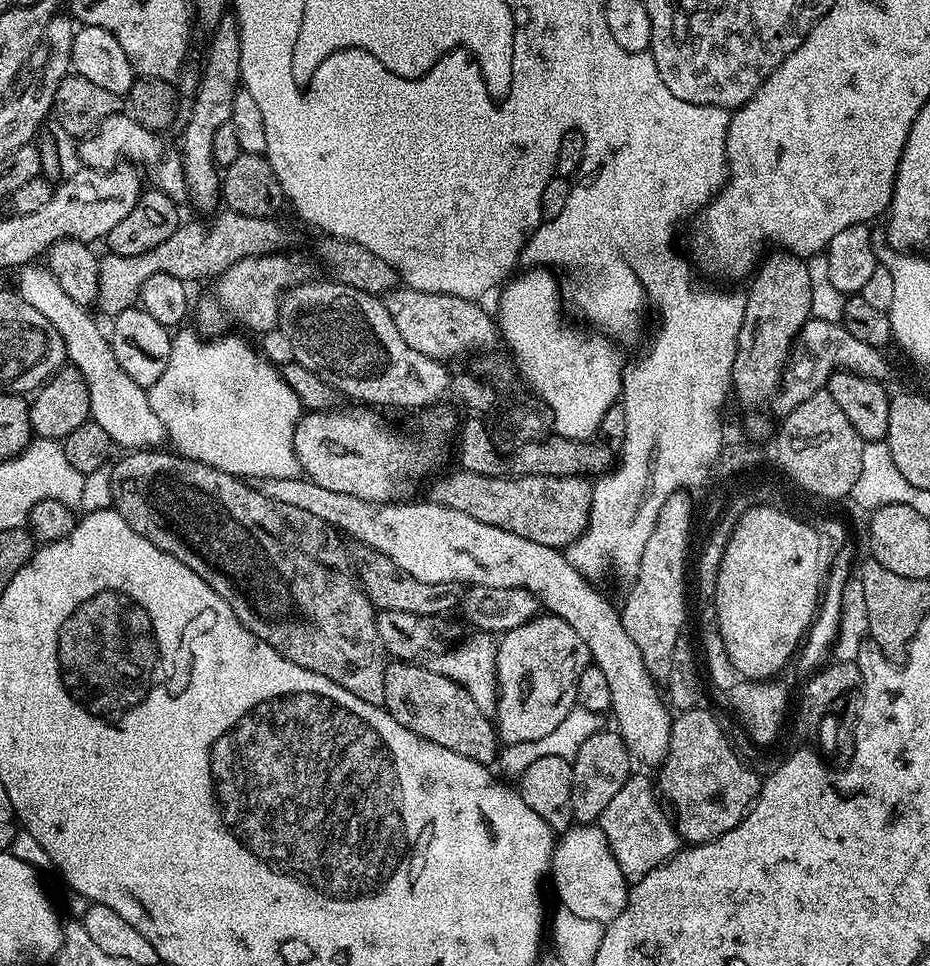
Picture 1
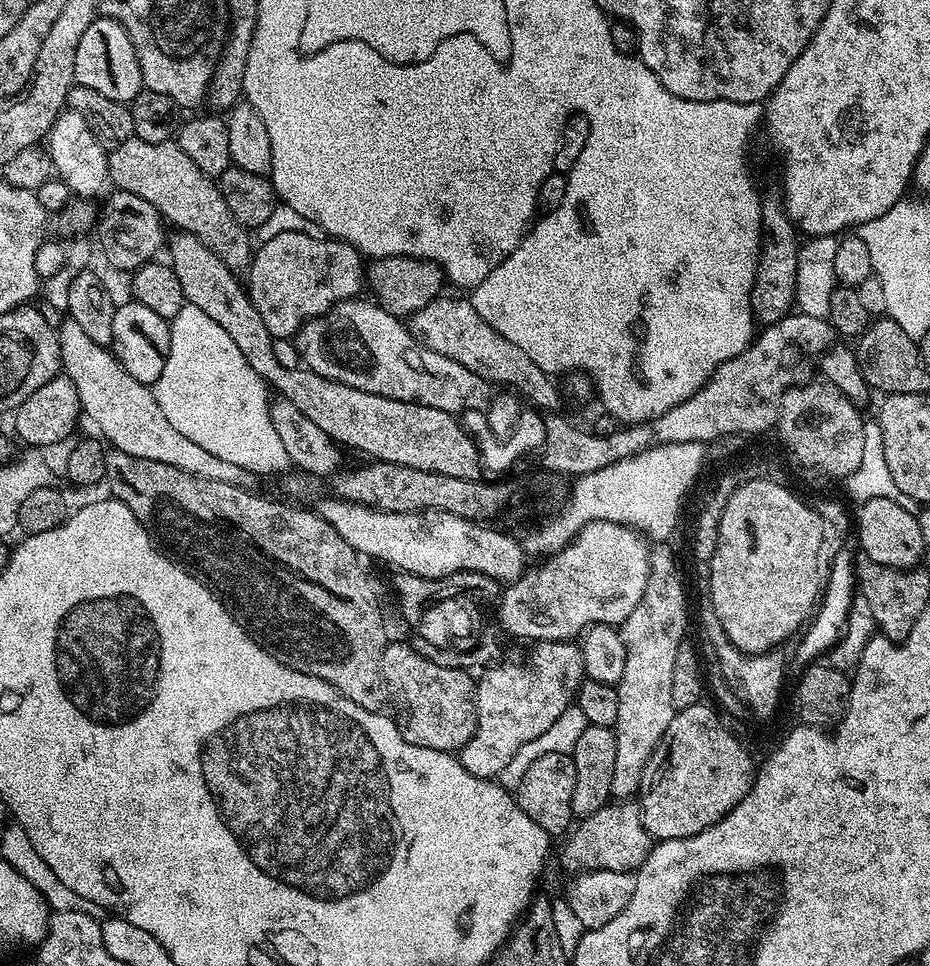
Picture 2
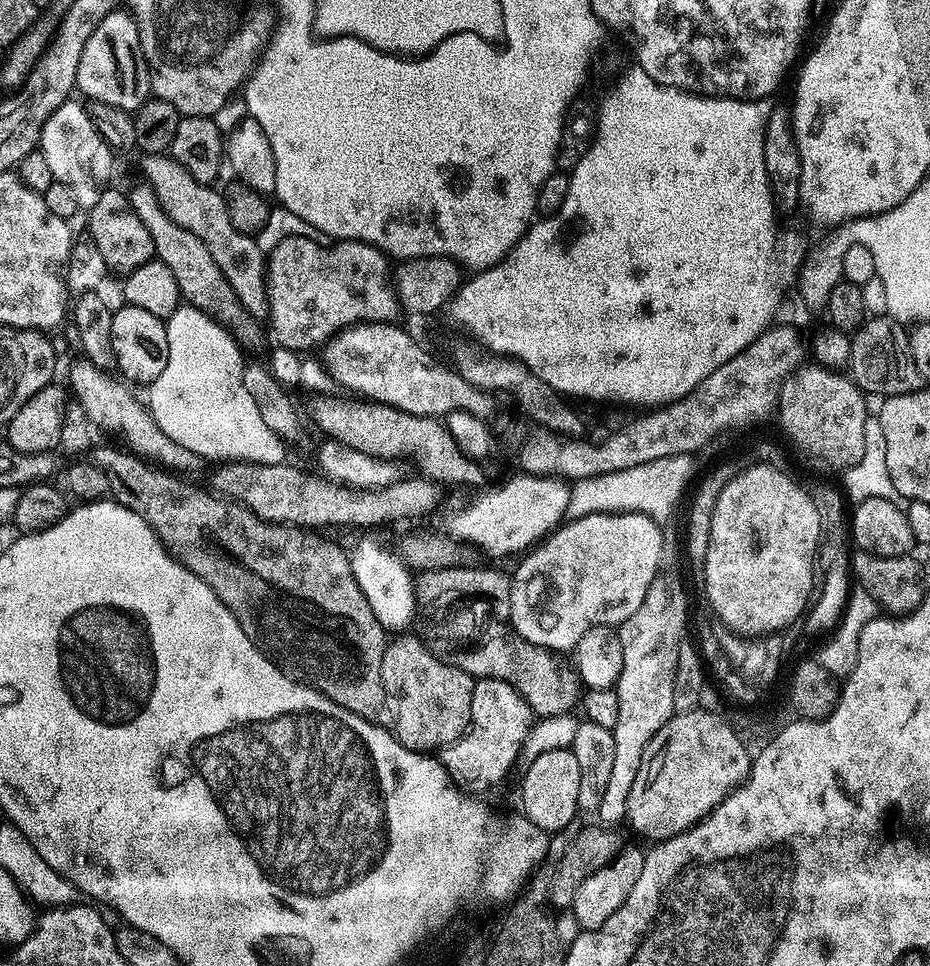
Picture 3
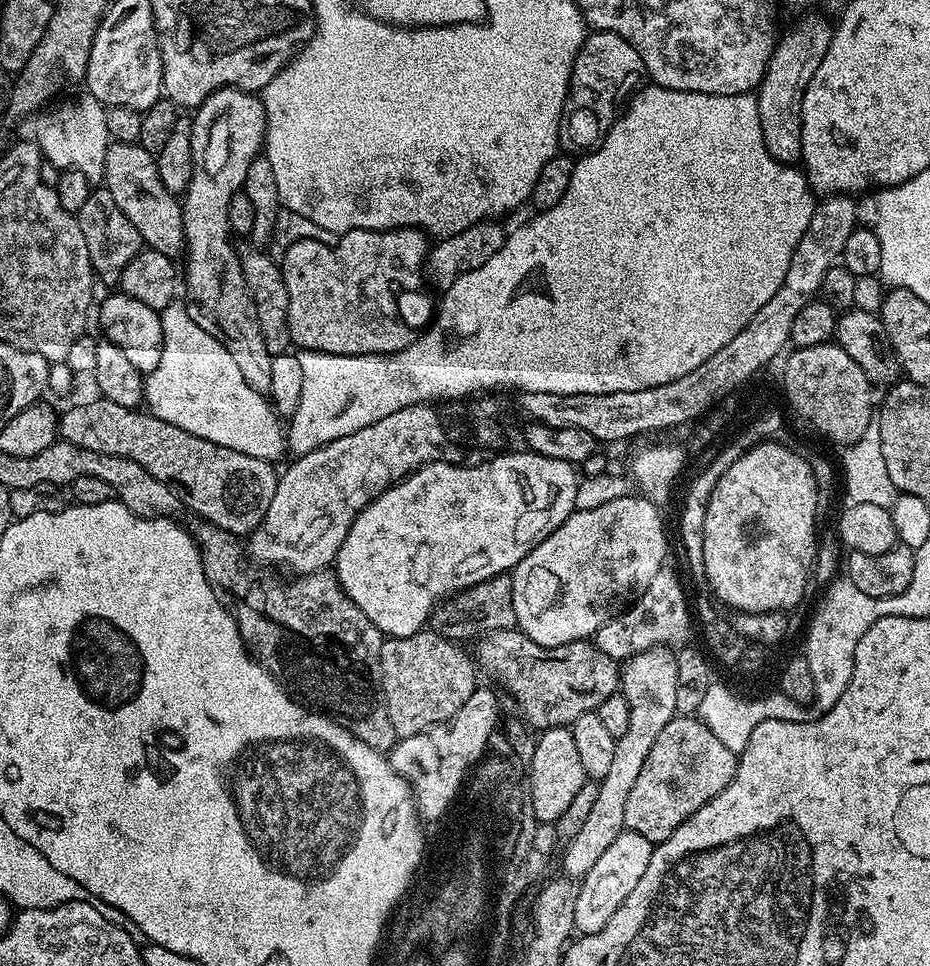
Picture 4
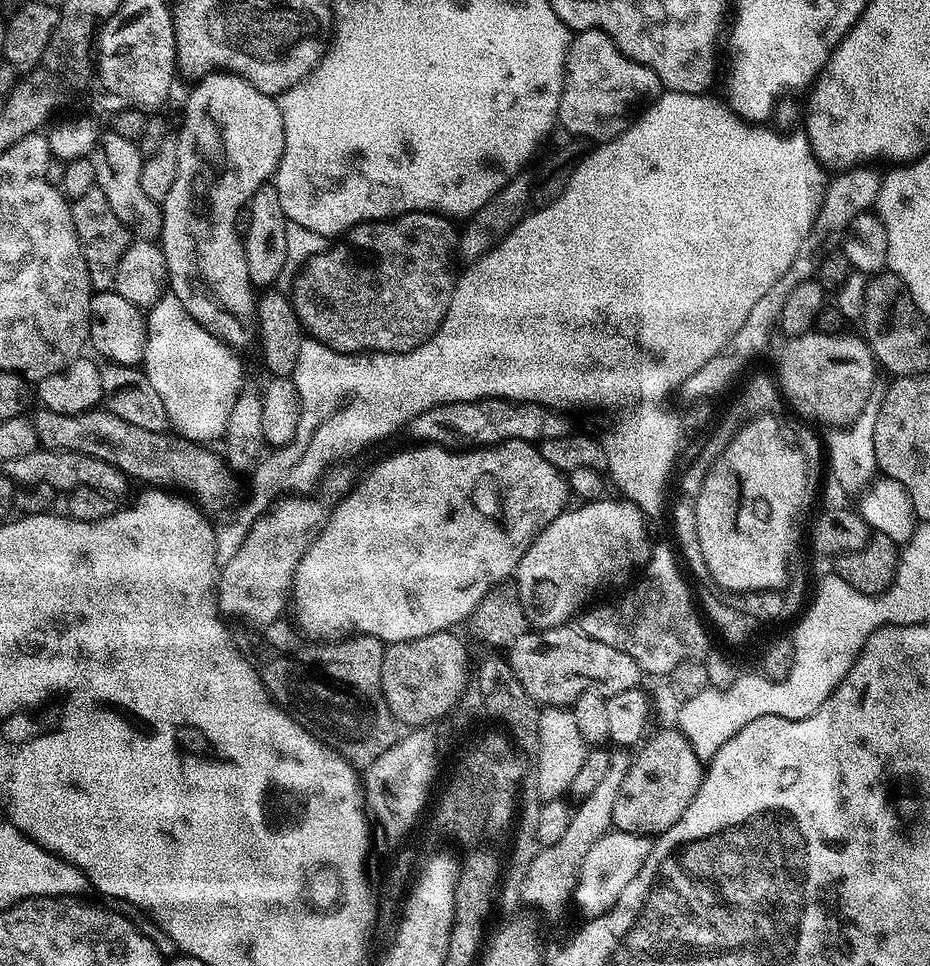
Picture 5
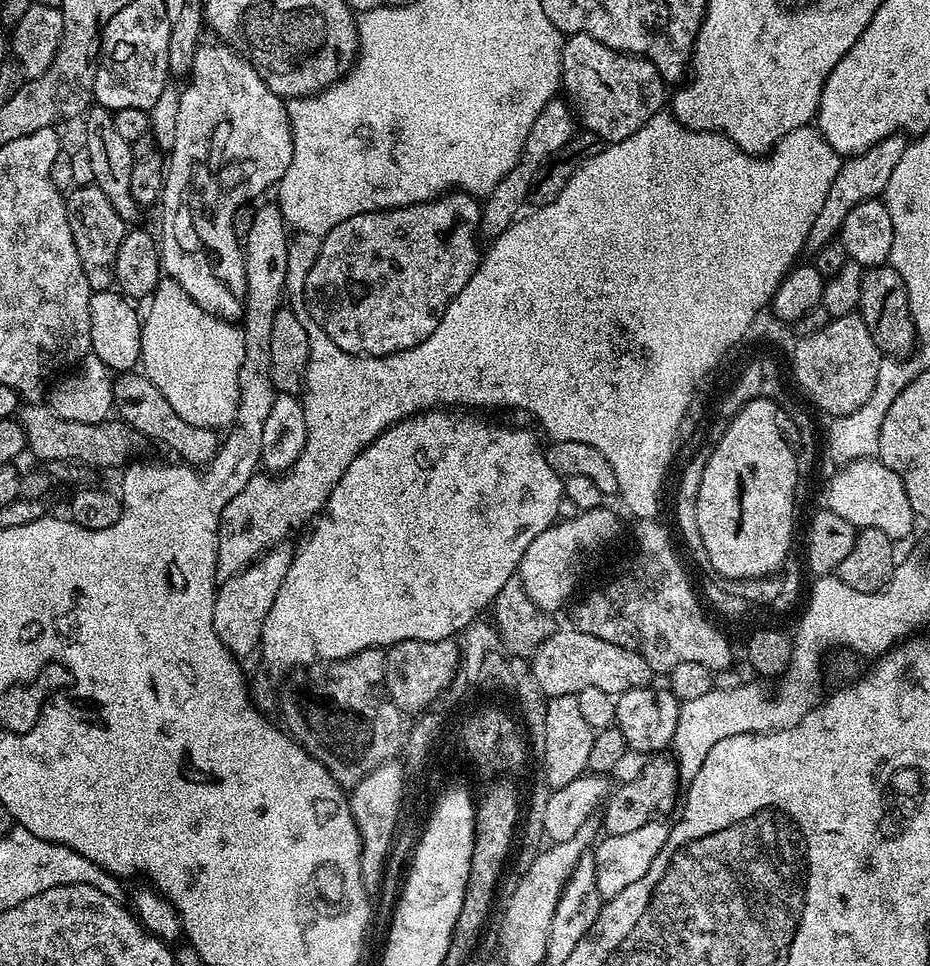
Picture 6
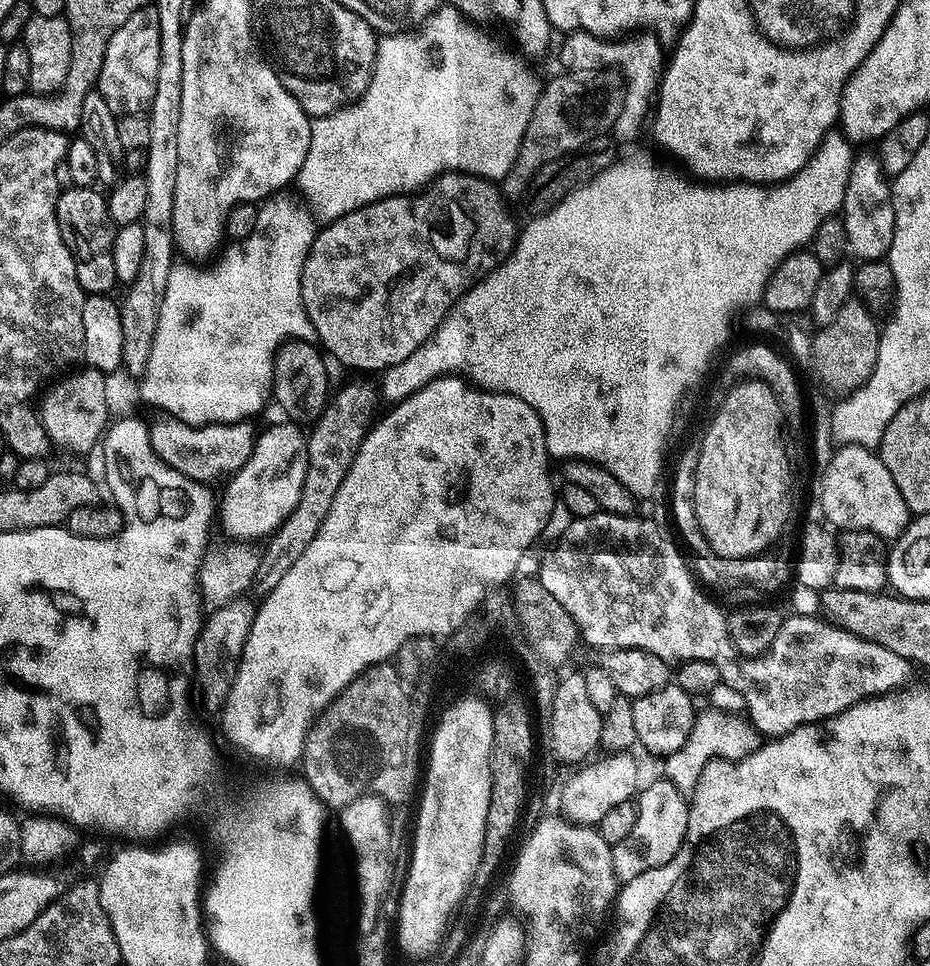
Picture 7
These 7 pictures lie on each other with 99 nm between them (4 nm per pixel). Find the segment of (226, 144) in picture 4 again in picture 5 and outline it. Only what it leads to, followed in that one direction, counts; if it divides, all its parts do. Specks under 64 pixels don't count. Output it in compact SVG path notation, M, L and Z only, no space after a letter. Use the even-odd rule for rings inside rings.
M214 71L195 85L184 104L184 125L176 136L178 174L174 187L162 201L162 230L158 243L164 250L171 295L182 302L186 314L233 350L253 343L257 335L257 293L246 270L246 254L241 233L236 233L236 215L247 209L253 194L276 175L284 153L284 131L280 105L273 97L259 92L250 82L231 72Z

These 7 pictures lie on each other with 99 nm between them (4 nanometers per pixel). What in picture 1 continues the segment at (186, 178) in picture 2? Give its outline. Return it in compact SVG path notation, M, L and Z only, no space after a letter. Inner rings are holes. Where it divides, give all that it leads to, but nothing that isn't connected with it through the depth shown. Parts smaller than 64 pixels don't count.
M121 114L118 116L111 116L102 122L102 126L97 132L92 133L91 136L85 136L79 141L80 144L80 164L85 168L94 168L97 172L111 172L113 168L121 163L120 156L125 156L125 161L136 162L132 160L140 160L139 167L146 173L146 180L148 180L153 189L157 192L165 192L168 197L177 202L184 202L188 200L188 187L185 186L186 174L184 167L180 161L179 151L172 150L168 152L168 148L164 145L165 138L163 135L152 132L146 126L142 126L139 121L135 119L132 114Z

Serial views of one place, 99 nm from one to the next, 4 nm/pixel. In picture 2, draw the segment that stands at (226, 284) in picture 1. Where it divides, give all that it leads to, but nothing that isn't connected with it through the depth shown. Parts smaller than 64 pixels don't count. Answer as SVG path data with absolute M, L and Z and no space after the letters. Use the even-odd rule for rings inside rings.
M304 233L275 235L255 249L246 273L246 291L252 304L262 314L266 330L273 338L295 337L307 321L325 316L344 300L355 300L366 288L366 260L362 253L345 240L312 238Z

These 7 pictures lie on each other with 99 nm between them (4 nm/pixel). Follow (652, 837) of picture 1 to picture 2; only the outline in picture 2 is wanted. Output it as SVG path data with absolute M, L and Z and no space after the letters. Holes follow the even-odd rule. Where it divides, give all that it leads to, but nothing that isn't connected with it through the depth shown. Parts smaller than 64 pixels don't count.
M630 800L610 802L602 810L583 817L573 827L565 842L560 862L566 871L572 872L571 874L598 870L633 873L644 864L654 843L640 821L639 805Z

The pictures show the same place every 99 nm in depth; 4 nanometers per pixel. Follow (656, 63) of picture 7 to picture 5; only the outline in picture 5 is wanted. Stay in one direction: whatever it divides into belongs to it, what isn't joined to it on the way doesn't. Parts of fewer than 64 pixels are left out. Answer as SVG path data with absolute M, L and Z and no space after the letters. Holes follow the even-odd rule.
M591 28L571 37L564 63L564 89L556 111L558 124L572 135L569 137L581 141L612 140L627 130L637 110L647 108L661 94L660 79L650 66L634 62L618 50L616 43L605 32Z

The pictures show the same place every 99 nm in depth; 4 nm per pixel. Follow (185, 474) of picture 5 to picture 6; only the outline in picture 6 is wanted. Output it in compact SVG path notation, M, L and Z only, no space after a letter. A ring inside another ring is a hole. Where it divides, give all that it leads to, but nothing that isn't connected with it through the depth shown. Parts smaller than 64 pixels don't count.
M47 403L24 404L18 408L18 419L26 434L27 451L33 452L43 462L63 460L66 464L78 464L92 468L116 468L135 461L144 452L146 441L138 430L119 418L103 420L101 424L74 422L70 418L58 418Z

